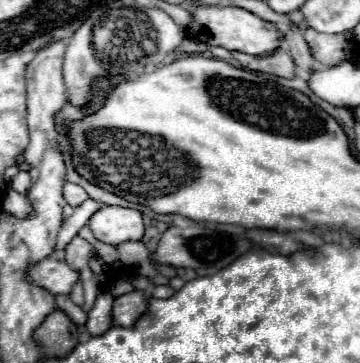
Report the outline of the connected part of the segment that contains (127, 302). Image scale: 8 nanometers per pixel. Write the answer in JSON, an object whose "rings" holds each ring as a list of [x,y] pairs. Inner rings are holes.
{"rings":[[[132,291],[128,295],[120,295],[112,305],[112,325],[116,327],[132,327],[136,319],[144,313],[146,295],[142,291]]]}

